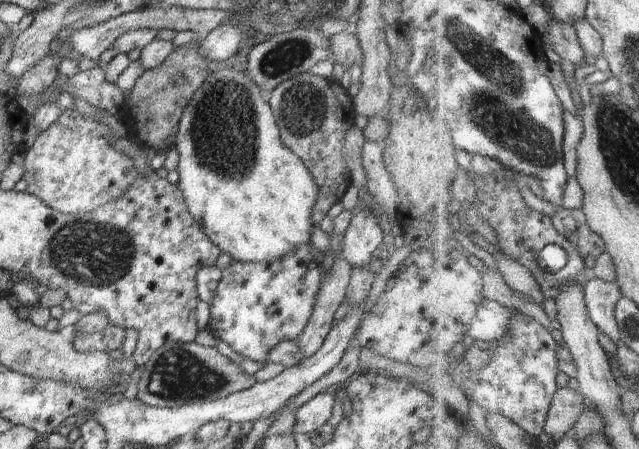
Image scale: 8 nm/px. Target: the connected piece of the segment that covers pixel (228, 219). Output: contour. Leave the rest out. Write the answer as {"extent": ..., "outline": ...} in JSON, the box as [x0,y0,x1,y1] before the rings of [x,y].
{"extent":[171,65,319,263],"outline":[[[224,65],[213,68],[205,83],[196,94],[193,94],[193,99],[185,108],[180,119],[179,130],[171,140],[173,148],[178,153],[177,184],[180,186],[180,192],[183,194],[188,212],[200,224],[209,241],[221,250],[221,253],[227,254],[233,261],[243,263],[271,263],[284,255],[292,254],[297,248],[311,243],[311,232],[315,226],[312,213],[319,195],[319,188],[315,185],[305,164],[281,142],[280,129],[277,127],[269,104],[263,100],[261,92],[262,90],[257,87],[257,84],[242,72]]]}

